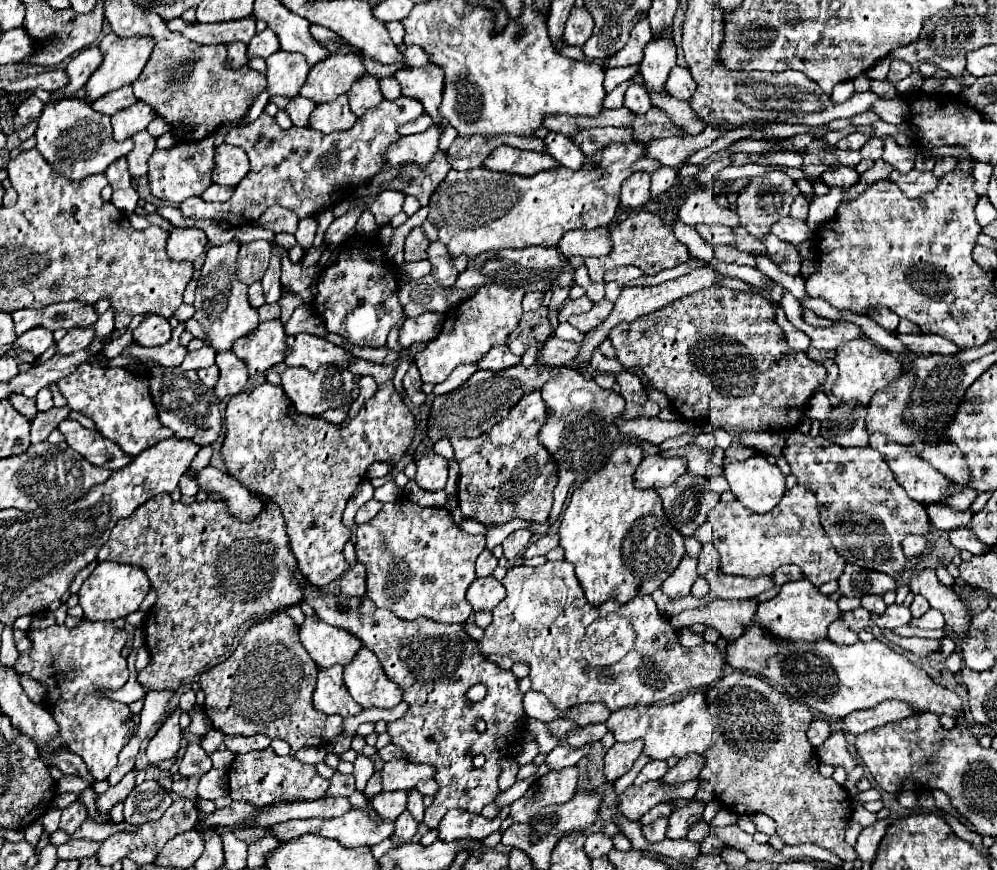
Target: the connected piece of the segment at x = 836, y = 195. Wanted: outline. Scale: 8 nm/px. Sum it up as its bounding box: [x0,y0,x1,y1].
[808,189,844,231]

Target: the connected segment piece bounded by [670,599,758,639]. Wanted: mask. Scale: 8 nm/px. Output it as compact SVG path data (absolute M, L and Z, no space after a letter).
M714 599L706 607L686 609L670 619L674 629L684 629L694 623L704 623L716 627L724 639L736 639L742 633L742 625L746 625L754 613L758 603L754 601L724 601Z

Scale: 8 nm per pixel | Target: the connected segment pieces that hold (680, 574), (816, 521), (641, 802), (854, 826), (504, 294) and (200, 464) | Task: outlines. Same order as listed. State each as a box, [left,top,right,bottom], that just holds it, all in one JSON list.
[[662,553,698,599],[708,485,846,587],[618,781,698,821],[845,821,863,847],[414,285,524,383],[190,447,212,473]]

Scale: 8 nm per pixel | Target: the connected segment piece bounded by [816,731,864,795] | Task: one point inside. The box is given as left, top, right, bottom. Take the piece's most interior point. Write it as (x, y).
(834, 751)

